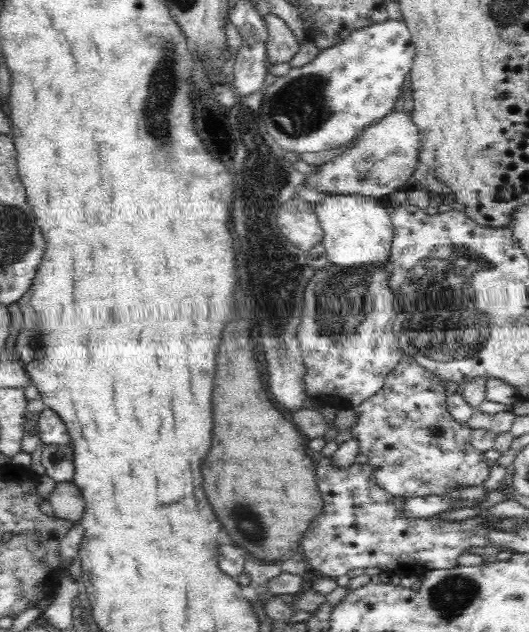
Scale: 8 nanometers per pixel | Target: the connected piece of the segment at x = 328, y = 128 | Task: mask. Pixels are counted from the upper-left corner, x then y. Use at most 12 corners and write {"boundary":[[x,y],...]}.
{"boundary":[[388,18],[264,89],[284,151],[330,151],[394,110],[415,45]]}

